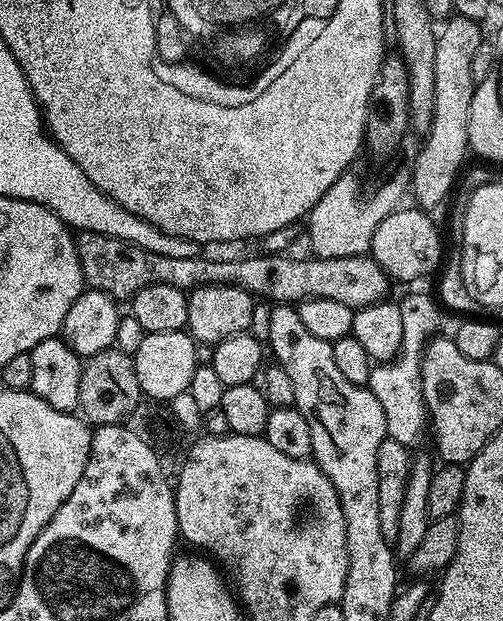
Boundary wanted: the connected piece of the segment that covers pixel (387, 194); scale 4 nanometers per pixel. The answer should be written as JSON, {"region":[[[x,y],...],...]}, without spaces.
{"region":[[[352,172],[342,174],[340,180],[336,180],[335,184],[324,192],[324,196],[309,212],[306,225],[308,224],[308,236],[313,248],[311,251],[315,257],[339,258],[367,253],[372,236],[381,220],[399,209],[404,194],[407,195],[408,184],[403,175],[384,181],[364,195],[359,180],[353,174]]]}

